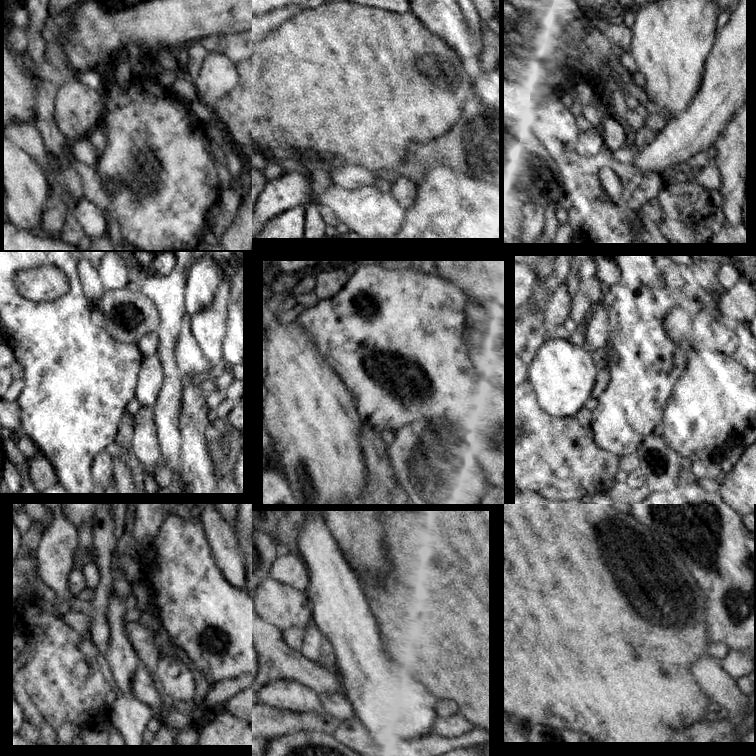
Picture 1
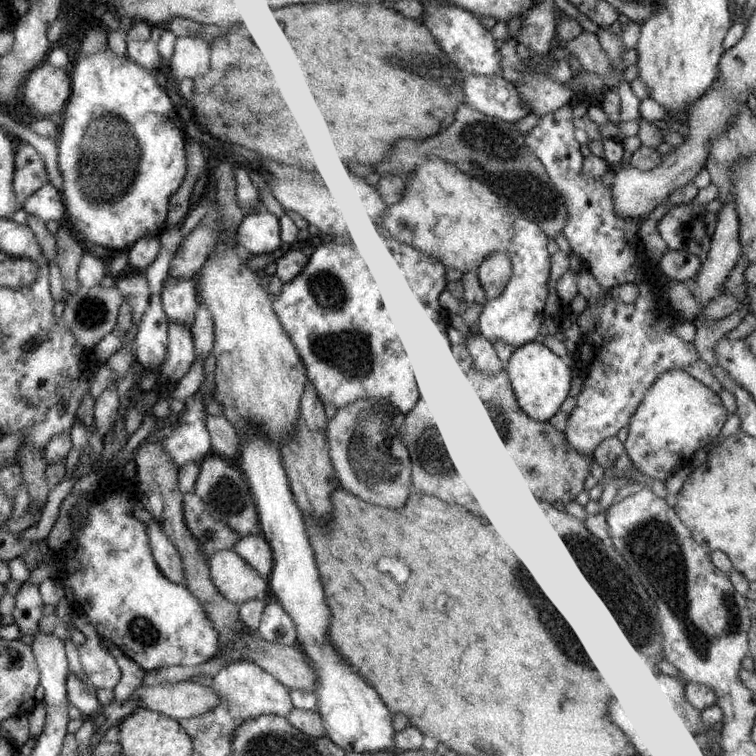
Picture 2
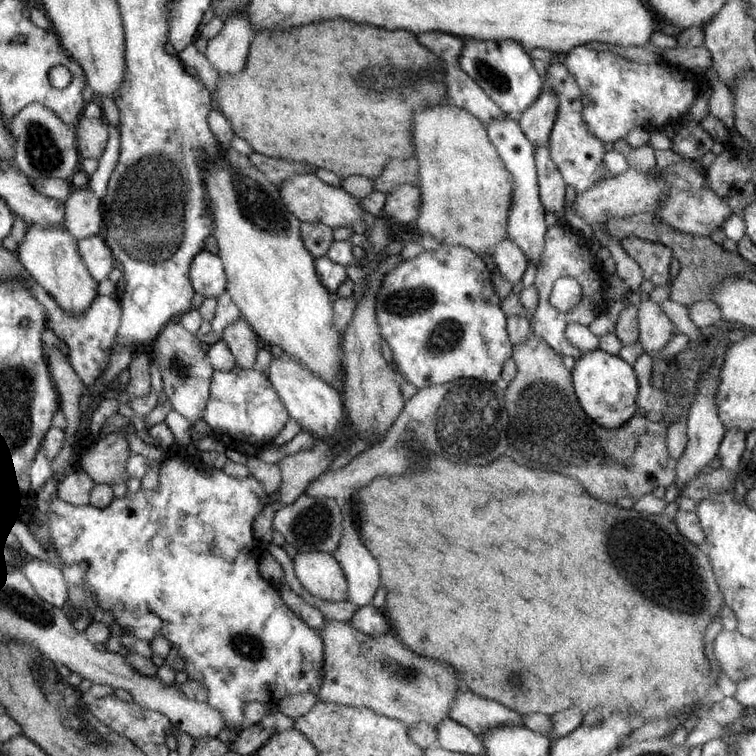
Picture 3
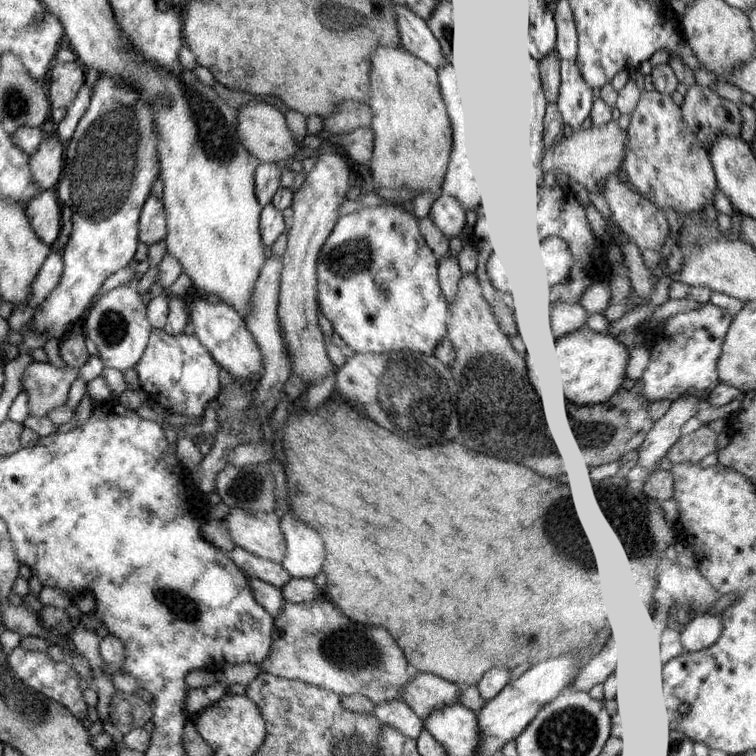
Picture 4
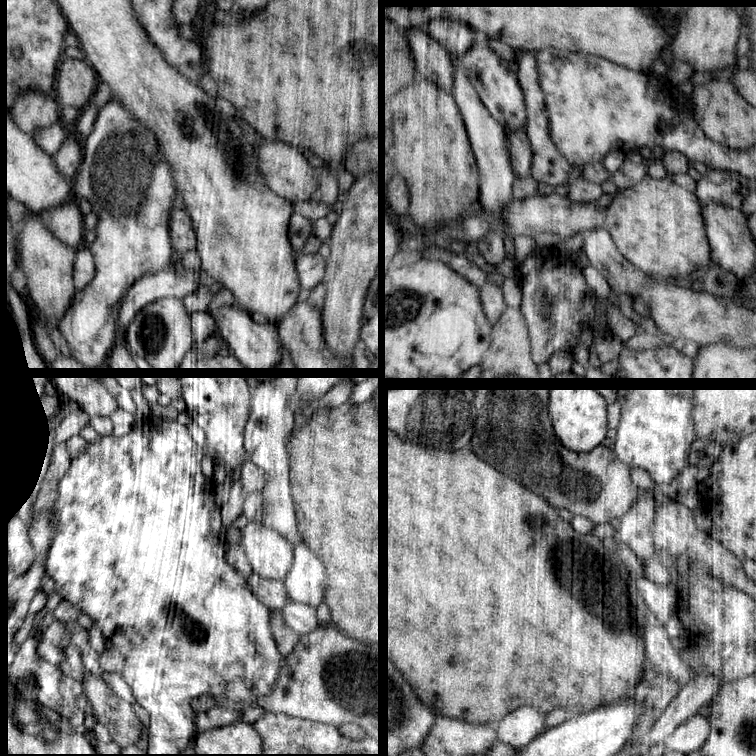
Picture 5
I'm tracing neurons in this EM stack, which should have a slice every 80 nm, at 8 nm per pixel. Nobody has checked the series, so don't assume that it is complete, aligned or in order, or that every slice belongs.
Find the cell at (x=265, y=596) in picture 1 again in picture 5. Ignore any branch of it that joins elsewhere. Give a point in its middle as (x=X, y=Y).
(x=268, y=552)

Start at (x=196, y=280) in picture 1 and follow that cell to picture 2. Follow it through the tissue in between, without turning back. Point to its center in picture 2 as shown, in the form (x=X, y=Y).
(x=180, y=297)

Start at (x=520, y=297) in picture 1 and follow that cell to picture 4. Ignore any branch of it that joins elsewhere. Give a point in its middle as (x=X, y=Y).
(x=466, y=177)

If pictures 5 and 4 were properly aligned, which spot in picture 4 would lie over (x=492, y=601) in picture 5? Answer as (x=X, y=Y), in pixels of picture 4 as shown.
(x=482, y=572)

